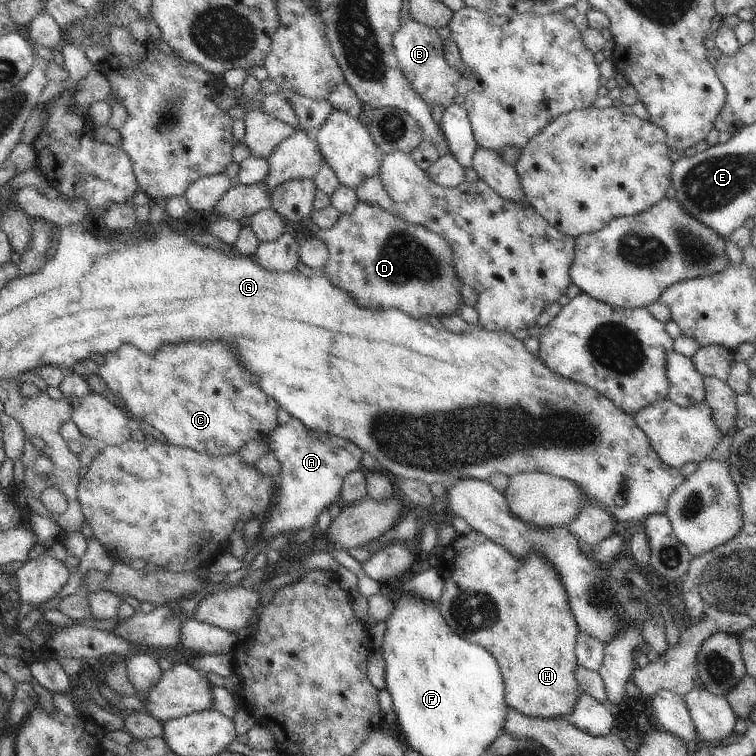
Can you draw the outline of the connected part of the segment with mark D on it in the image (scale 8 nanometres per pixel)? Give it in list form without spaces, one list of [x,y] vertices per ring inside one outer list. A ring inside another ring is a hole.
[[[358,200],[352,214],[341,213],[334,226],[329,229],[318,229],[316,237],[327,245],[327,250],[330,252],[327,265],[321,272],[334,286],[346,290],[346,293],[350,294],[362,308],[368,310],[396,308],[408,316],[423,319],[428,316],[458,315],[460,308],[465,306],[460,296],[463,284],[454,270],[450,244],[432,230],[404,222],[393,210],[384,210],[378,204],[368,204]]]

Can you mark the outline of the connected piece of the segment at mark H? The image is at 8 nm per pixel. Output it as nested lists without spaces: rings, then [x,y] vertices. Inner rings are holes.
[[[472,530],[444,547],[438,568],[445,583],[440,612],[455,634],[482,646],[498,660],[506,705],[526,717],[542,720],[570,716],[582,694],[575,678],[579,666],[575,654],[579,630],[570,610],[566,588],[550,560],[538,552],[520,560],[504,546]]]

